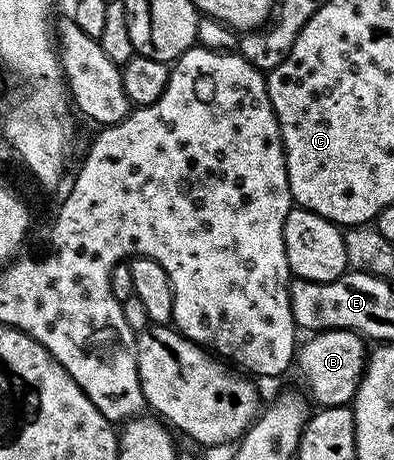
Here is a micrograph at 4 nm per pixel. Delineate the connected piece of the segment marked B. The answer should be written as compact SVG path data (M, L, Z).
M333 329L316 332L307 339L304 345L302 342L298 346L297 369L299 365L299 373L307 384L306 392L310 400L314 404L316 401L316 406L319 407L350 406L363 378L363 370L367 368L369 349L368 346L363 346L364 338L351 329Z

